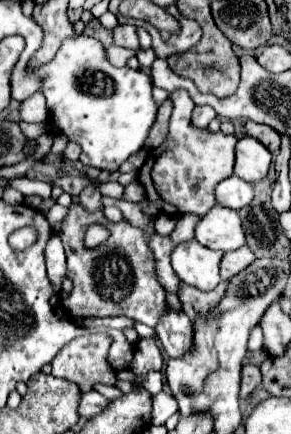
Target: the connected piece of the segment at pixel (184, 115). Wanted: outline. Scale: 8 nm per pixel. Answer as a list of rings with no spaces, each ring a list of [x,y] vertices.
[[[175,90],[169,94],[173,102],[173,114],[169,122],[169,136],[165,144],[151,154],[151,158],[139,170],[139,182],[145,188],[147,200],[155,204],[163,214],[197,214],[205,216],[215,202],[215,186],[233,174],[235,164],[235,144],[237,138],[233,134],[211,134],[193,126],[191,112],[193,100],[187,90]]]

